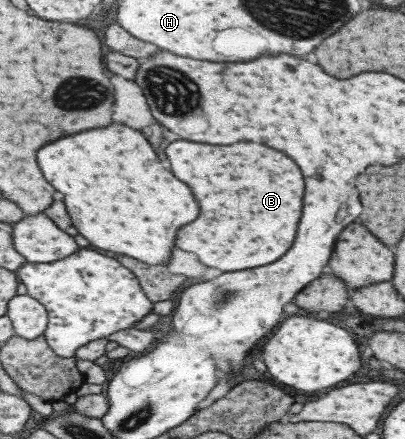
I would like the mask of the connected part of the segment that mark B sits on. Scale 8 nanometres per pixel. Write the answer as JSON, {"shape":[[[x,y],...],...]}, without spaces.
{"shape":[[[185,140],[171,142],[165,148],[165,156],[171,164],[175,178],[179,178],[189,186],[199,206],[199,216],[193,222],[181,226],[181,230],[177,230],[175,236],[177,248],[185,252],[193,252],[201,264],[219,268],[221,272],[271,264],[281,254],[287,252],[295,236],[295,226],[301,214],[301,196],[303,196],[301,172],[287,156],[263,144],[253,144],[253,142],[211,146],[211,144],[197,144]]]}

